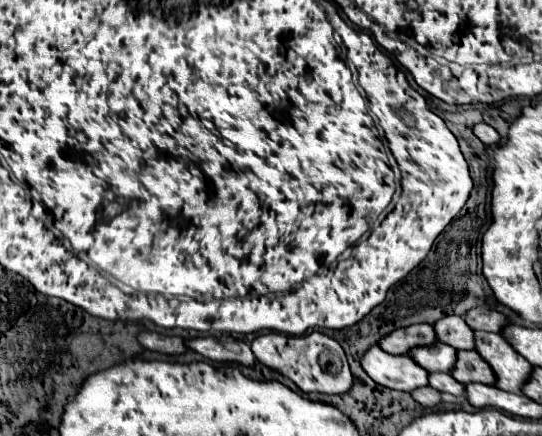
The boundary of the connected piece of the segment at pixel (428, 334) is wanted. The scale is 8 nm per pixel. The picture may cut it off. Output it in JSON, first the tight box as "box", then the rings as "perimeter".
{"box":[379,324,437,354],"perimeter":[[[411,324],[383,336],[383,340],[379,340],[379,348],[389,354],[407,354],[415,346],[429,346],[433,342],[437,342],[437,338],[431,324]]]}

